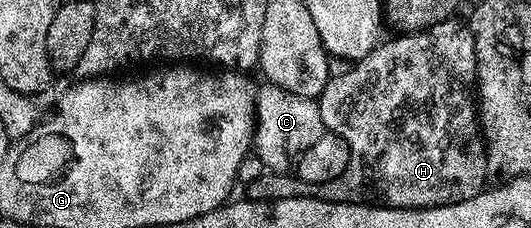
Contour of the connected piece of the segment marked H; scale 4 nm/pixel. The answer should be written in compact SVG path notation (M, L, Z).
M459 19L439 21L428 29L411 31L408 37L399 37L396 41L381 43L367 57L354 62L344 73L337 72L330 78L327 89L317 98L319 110L324 119L329 119L335 125L351 125L351 165L337 179L333 179L324 185L310 185L298 179L282 181L282 176L271 171L263 171L260 177L255 177L247 185L246 196L252 201L280 201L281 199L297 199L298 197L312 197L322 201L351 201L355 193L355 181L360 181L359 193L364 202L378 202L386 205L388 209L432 209L438 205L452 205L461 203L465 199L473 199L482 194L488 184L489 174L487 172L487 147L485 138L481 132L481 122L477 112L477 78L475 76L475 37L471 34L470 24L459 22Z

